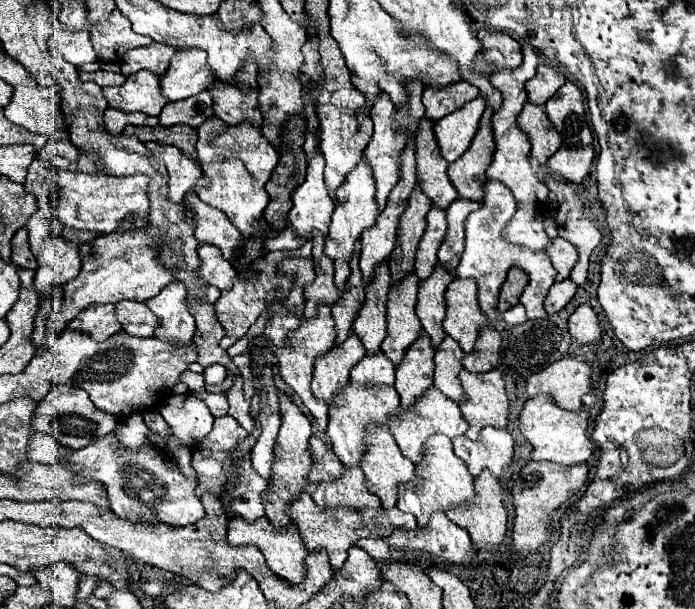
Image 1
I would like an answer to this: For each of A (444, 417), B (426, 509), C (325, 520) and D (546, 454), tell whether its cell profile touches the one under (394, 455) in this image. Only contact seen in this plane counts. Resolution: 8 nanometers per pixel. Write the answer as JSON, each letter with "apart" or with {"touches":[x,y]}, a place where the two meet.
{"A":{"touches":[400,448]},"B":{"touches":[406,483]},"C":{"touches":[388,509]},"D":"apart"}

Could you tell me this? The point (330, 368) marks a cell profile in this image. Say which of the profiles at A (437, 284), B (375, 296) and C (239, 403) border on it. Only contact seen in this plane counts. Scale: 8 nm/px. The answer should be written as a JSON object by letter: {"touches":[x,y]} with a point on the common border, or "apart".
{"A":"apart","B":{"touches":[360,341]},"C":"apart"}

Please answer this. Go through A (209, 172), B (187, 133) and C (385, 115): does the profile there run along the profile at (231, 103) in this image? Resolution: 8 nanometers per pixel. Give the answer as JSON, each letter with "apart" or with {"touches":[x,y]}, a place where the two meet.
{"A":"apart","B":"apart","C":"apart"}

